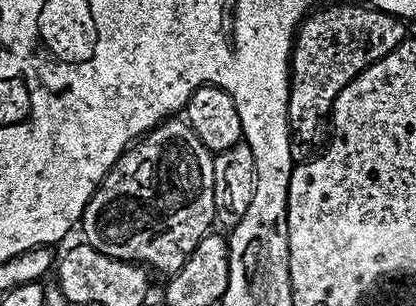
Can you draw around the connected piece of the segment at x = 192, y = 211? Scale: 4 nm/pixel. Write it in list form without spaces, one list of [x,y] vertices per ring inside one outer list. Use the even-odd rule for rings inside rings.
[[[168,118],[164,120],[163,123],[152,128],[151,131],[138,142],[130,145],[127,151],[124,152],[122,158],[107,171],[107,176],[91,195],[91,201],[88,202],[83,211],[83,219],[81,221],[81,229],[83,228],[82,239],[86,241],[86,243],[92,244],[101,254],[109,254],[109,258],[129,260],[140,266],[146,266],[151,270],[156,268],[159,272],[167,272],[166,274],[173,274],[177,270],[181,270],[181,266],[185,266],[189,254],[193,254],[197,242],[201,242],[201,238],[212,231],[211,224],[214,225],[216,223],[215,203],[213,202],[214,165],[215,156],[203,145],[201,138],[197,138],[197,134],[191,129],[186,119]]]

